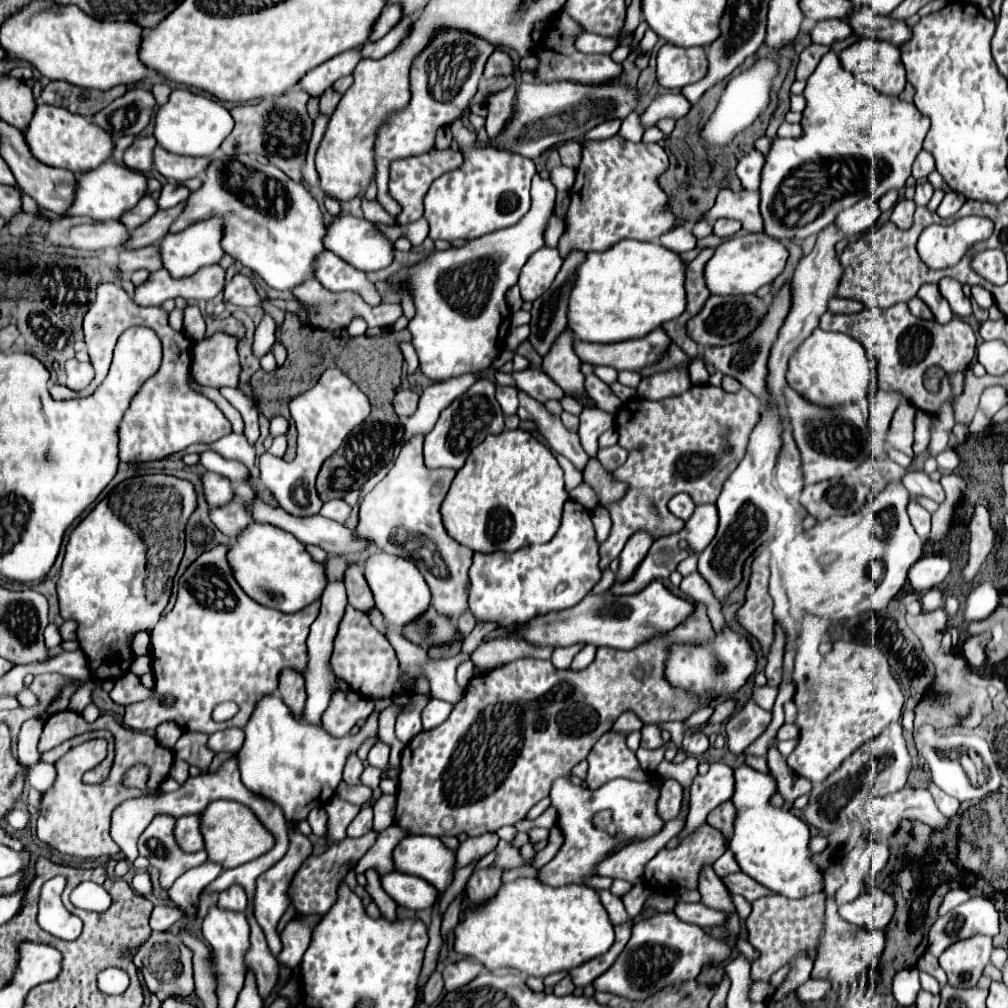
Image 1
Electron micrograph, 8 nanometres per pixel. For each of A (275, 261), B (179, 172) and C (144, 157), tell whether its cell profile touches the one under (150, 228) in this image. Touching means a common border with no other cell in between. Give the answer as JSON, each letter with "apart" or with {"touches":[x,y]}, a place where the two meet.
{"A":{"touches":[178,216]},"B":"apart","C":"apart"}

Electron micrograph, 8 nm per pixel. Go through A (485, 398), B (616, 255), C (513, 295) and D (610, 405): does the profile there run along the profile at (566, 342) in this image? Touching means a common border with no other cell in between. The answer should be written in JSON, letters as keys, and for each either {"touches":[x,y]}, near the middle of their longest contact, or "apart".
{"A":"apart","B":{"touches":[573,331]},"C":"apart","D":{"touches":[587,392]}}

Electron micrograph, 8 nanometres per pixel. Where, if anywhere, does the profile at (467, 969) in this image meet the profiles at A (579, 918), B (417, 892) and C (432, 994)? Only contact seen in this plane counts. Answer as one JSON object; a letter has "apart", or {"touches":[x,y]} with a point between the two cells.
{"A":{"touches":[477,960]},"B":"apart","C":{"touches":[443,981]}}

